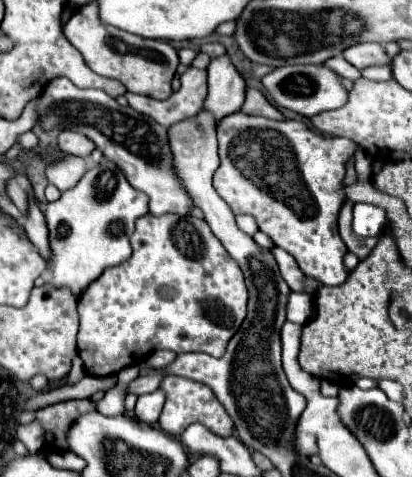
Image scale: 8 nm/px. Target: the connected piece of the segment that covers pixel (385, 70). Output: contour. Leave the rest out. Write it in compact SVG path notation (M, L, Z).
M377 65L377 67L367 67L361 71L365 79L371 79L371 81L389 81L393 77L391 73L391 67L389 65Z

